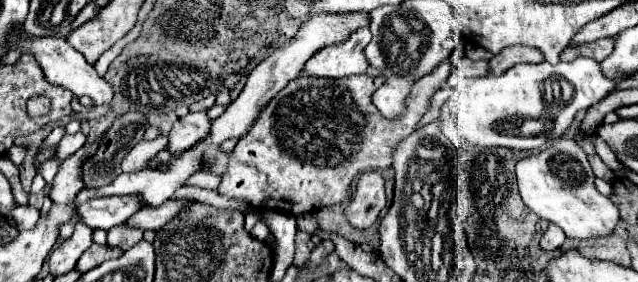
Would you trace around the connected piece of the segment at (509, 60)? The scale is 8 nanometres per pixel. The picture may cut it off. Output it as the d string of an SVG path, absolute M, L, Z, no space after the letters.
M512 45L504 49L500 55L490 59L490 73L492 75L502 75L504 71L512 69L518 63L540 63L544 61L544 55L536 51L534 47L524 47L524 45Z

